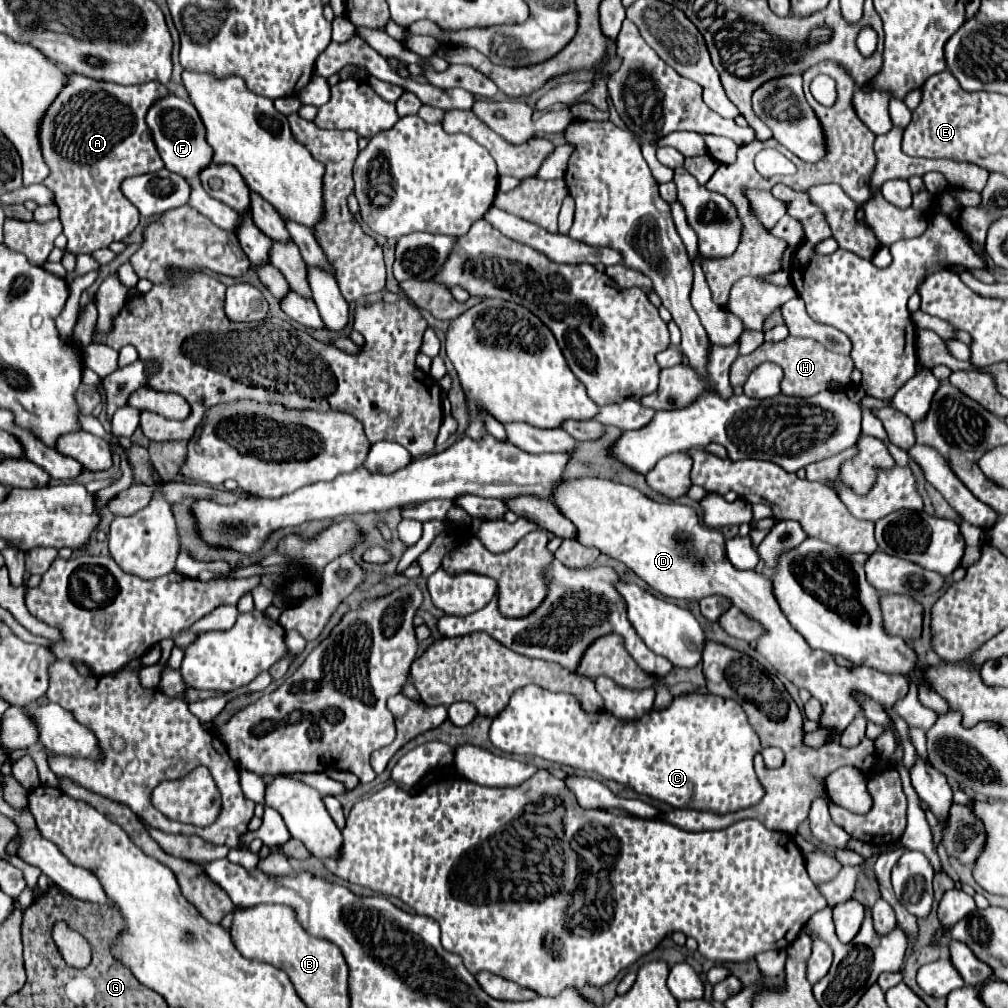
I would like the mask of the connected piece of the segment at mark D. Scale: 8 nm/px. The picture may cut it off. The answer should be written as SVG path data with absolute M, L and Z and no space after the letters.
M575 479L559 483L555 501L567 519L579 529L579 543L595 547L601 553L619 559L635 571L655 591L697 601L709 595L727 597L733 607L763 627L755 651L763 655L783 677L799 689L807 689L823 705L821 725L843 731L855 715L863 711L855 693L861 693L883 707L893 707L909 691L909 681L899 675L879 673L871 667L841 667L829 653L811 649L783 615L773 593L773 583L755 569L741 571L725 555L725 537L703 525L695 509L679 503L659 503L645 497L639 489L609 479Z

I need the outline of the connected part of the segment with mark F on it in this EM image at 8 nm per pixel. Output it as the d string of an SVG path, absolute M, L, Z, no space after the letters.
M175 95L157 101L147 113L147 125L153 133L157 151L169 171L179 173L185 179L195 179L205 167L211 165L213 149L205 139L205 125L189 101L183 101Z

